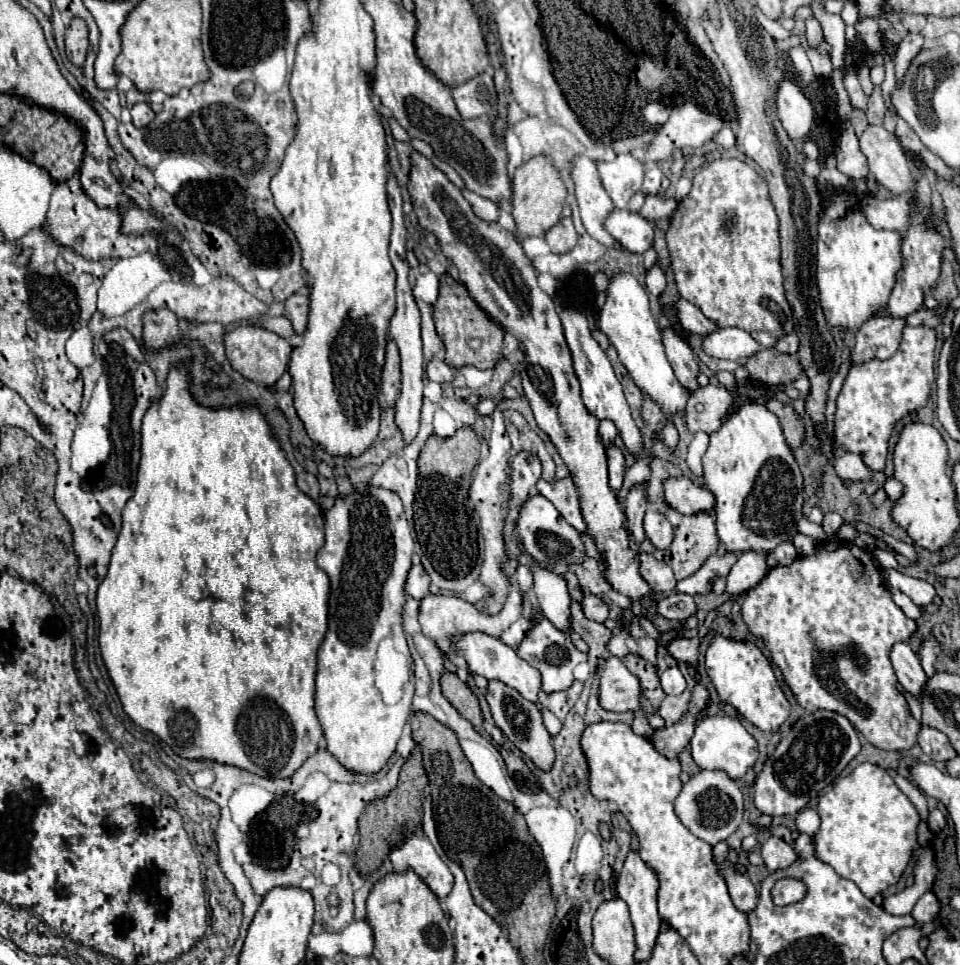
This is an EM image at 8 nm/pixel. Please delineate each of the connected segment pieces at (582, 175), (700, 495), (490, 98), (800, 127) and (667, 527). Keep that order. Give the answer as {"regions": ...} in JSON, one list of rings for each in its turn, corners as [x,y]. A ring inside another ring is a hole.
{"regions":[[[[577,156],[573,162],[571,176],[575,182],[577,202],[581,208],[581,220],[585,224],[585,230],[589,232],[589,236],[599,240],[607,248],[623,250],[623,246],[617,240],[613,240],[613,236],[609,236],[609,232],[605,232],[605,226],[603,226],[605,216],[609,216],[609,212],[615,210],[615,204],[609,198],[609,194],[605,192],[593,160],[589,160],[587,156]]],[[[685,476],[665,482],[665,500],[671,508],[687,516],[693,512],[713,512],[713,494],[703,486],[695,486]]],[[[483,72],[461,86],[451,88],[451,96],[463,118],[481,118],[497,104],[497,92],[491,74]]],[[[785,78],[779,84],[777,114],[779,114],[783,128],[787,130],[789,138],[793,140],[793,144],[797,148],[801,148],[813,126],[815,112],[813,112],[809,98],[801,92],[801,88],[791,78]]],[[[649,510],[645,514],[645,534],[657,548],[669,548],[669,544],[673,542],[673,532],[675,526],[667,520],[663,512]]]]}

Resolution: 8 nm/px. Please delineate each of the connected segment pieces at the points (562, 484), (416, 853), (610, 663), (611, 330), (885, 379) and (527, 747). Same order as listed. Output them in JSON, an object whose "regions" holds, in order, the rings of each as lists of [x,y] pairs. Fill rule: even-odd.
{"regions":[[[[571,478],[553,480],[553,482],[539,480],[535,484],[535,488],[539,490],[539,494],[543,494],[545,498],[549,498],[555,504],[555,508],[563,514],[563,518],[573,528],[577,528],[577,532],[587,532],[585,520],[583,520],[581,508],[579,508],[579,496],[577,496],[577,490],[575,490],[575,484]]],[[[417,828],[413,836],[409,836],[397,848],[393,848],[389,858],[395,866],[395,872],[405,872],[407,868],[413,868],[439,898],[445,898],[451,892],[453,874],[447,868],[447,864],[439,858],[439,854],[435,852],[433,844],[421,828]]],[[[611,656],[607,660],[607,666],[601,674],[601,686],[599,686],[599,698],[601,706],[611,712],[641,712],[639,696],[641,686],[637,676],[633,676],[623,660],[617,656]]],[[[617,272],[609,278],[605,294],[607,300],[599,312],[599,330],[611,340],[613,348],[619,352],[619,360],[625,364],[635,384],[647,392],[665,414],[673,416],[675,412],[683,412],[689,392],[679,384],[669,360],[665,360],[665,348],[661,348],[661,338],[657,338],[661,332],[653,320],[645,288],[633,274]]],[[[905,326],[903,340],[895,356],[853,366],[843,382],[835,412],[835,438],[845,450],[861,454],[875,472],[885,470],[889,438],[899,418],[927,404],[935,382],[937,336],[929,326]]],[[[491,680],[487,686],[487,702],[491,706],[493,712],[493,720],[495,724],[505,732],[505,736],[525,754],[529,756],[537,768],[541,770],[549,770],[553,766],[555,760],[555,752],[553,752],[553,744],[551,744],[551,734],[547,732],[547,728],[543,726],[543,718],[541,712],[537,708],[537,704],[525,700],[515,688],[509,688],[507,684],[501,684],[499,680]]]]}

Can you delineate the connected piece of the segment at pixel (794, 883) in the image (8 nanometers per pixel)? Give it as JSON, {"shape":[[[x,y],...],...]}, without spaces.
{"shape":[[[781,878],[773,886],[771,896],[777,906],[795,904],[805,898],[805,884],[801,884],[801,880],[797,880],[797,878]]]}

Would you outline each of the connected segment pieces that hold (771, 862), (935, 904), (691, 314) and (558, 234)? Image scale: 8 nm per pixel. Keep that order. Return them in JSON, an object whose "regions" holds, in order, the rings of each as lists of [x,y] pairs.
{"regions":[[[[769,836],[767,838],[767,842],[761,846],[761,856],[763,856],[769,872],[775,872],[779,868],[787,868],[797,858],[793,846],[787,844],[785,840],[777,838],[777,836]]],[[[929,891],[917,901],[912,910],[912,916],[916,920],[916,926],[923,926],[923,924],[935,921],[939,912],[940,903],[932,891]]],[[[681,298],[681,302],[677,304],[677,316],[679,322],[685,330],[697,334],[697,336],[709,336],[709,332],[719,330],[719,324],[715,320],[709,320],[697,306],[689,304],[687,300]]],[[[571,218],[559,220],[559,222],[545,234],[545,240],[547,240],[551,252],[555,252],[555,254],[569,252],[569,250],[575,246],[575,242],[577,242],[577,232],[575,232],[573,220],[571,220]]]]}

